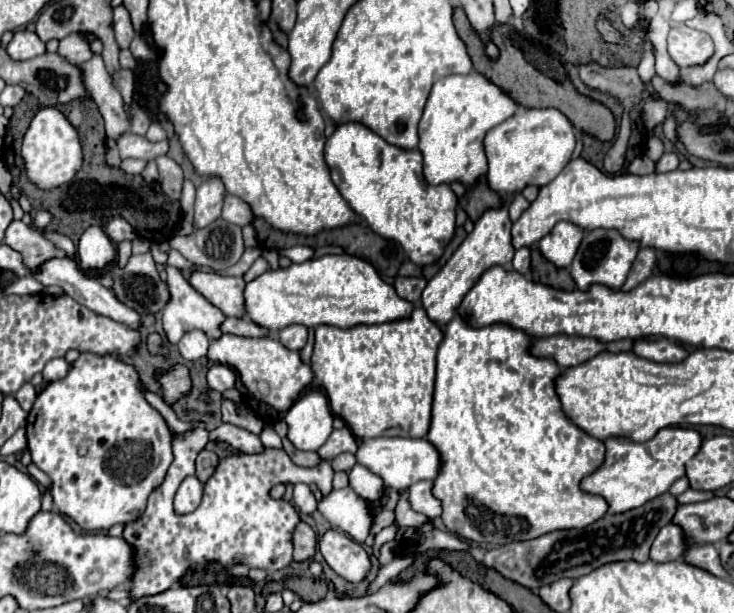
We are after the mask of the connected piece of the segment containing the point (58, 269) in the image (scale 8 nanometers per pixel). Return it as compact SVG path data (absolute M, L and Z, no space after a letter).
M62 257L62 259L46 261L34 277L38 277L38 281L40 281L42 285L58 285L58 287L62 287L66 295L70 295L74 301L78 301L80 305L86 305L88 309L92 309L92 311L98 313L98 315L110 317L110 319L114 319L114 321L118 321L118 323L122 323L122 325L130 325L130 329L140 329L140 327L142 327L142 317L140 317L138 313L134 313L134 309L122 305L122 303L114 297L114 293L112 293L110 289L106 289L104 285L100 285L100 281L98 281L96 277L84 273L84 271L76 265L74 259Z

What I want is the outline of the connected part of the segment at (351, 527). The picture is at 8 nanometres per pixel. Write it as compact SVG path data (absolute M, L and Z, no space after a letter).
M352 487L332 491L328 497L322 499L318 511L330 521L334 529L348 533L358 543L364 543L374 521L372 505L362 499Z

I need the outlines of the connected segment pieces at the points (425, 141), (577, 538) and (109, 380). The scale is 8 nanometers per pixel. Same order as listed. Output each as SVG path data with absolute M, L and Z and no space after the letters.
M482 73L448 75L432 85L422 119L418 123L418 151L424 157L424 177L430 185L458 181L472 185L480 175L486 175L486 133L512 117L520 105L504 91L498 89Z
M666 491L648 501L646 505L640 505L638 509L600 517L598 521L594 521L594 525L588 525L588 529L560 529L536 537L534 541L514 541L488 549L480 563L488 569L498 571L510 581L528 587L530 591L536 591L542 585L550 585L564 577L578 579L594 571L596 567L612 561L646 561L654 537L666 523L672 521L676 509L676 497Z
M82 353L70 363L66 377L50 381L36 395L28 413L26 437L34 465L52 479L50 493L54 497L54 509L76 521L84 531L108 531L112 525L126 525L138 519L146 509L150 493L164 481L174 459L174 433L164 417L144 399L138 371L110 355L98 357L96 353Z

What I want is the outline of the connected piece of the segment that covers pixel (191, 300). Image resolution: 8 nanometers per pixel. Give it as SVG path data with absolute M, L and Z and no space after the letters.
M153 243L151 246L152 256L157 264L161 264L167 273L167 284L170 289L170 301L166 303L166 309L164 309L164 333L168 337L170 343L178 343L182 339L182 335L186 331L192 331L192 329L202 329L206 335L211 339L218 339L221 337L220 323L224 321L224 313L214 307L210 301L206 301L206 297L202 297L182 275L176 267L167 265L168 255L159 250L159 244Z

